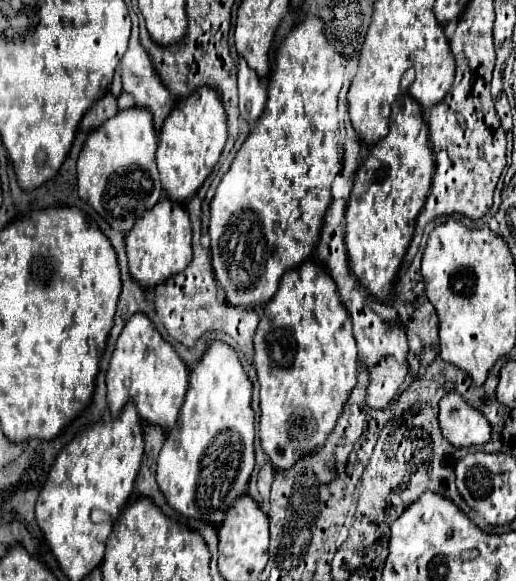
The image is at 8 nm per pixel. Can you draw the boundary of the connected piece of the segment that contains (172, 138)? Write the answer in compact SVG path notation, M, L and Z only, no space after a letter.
M197 89L197 93L179 99L177 109L169 113L165 125L161 127L157 147L157 167L161 173L161 183L163 189L169 193L171 201L185 203L197 193L205 177L217 165L225 141L227 141L225 109L217 93L213 93L213 89Z

